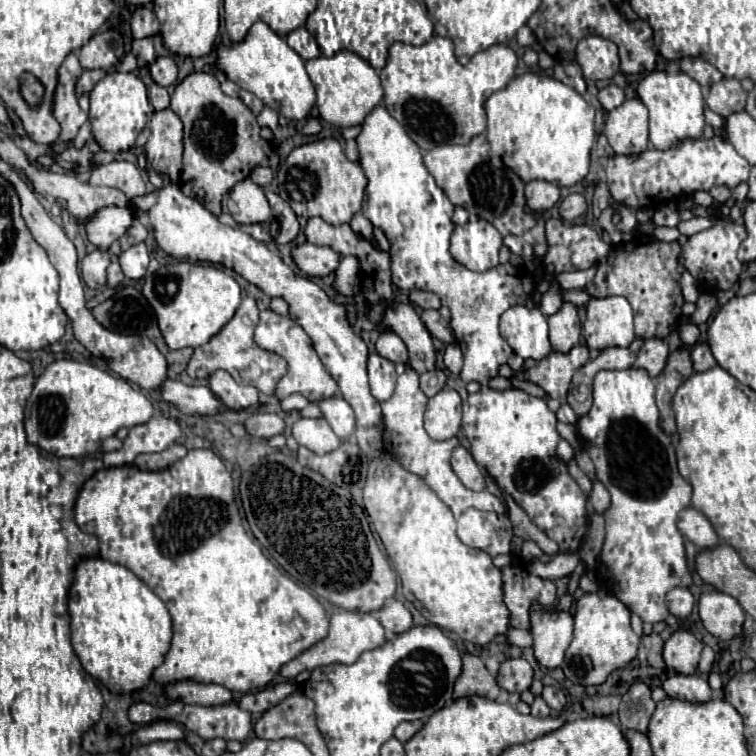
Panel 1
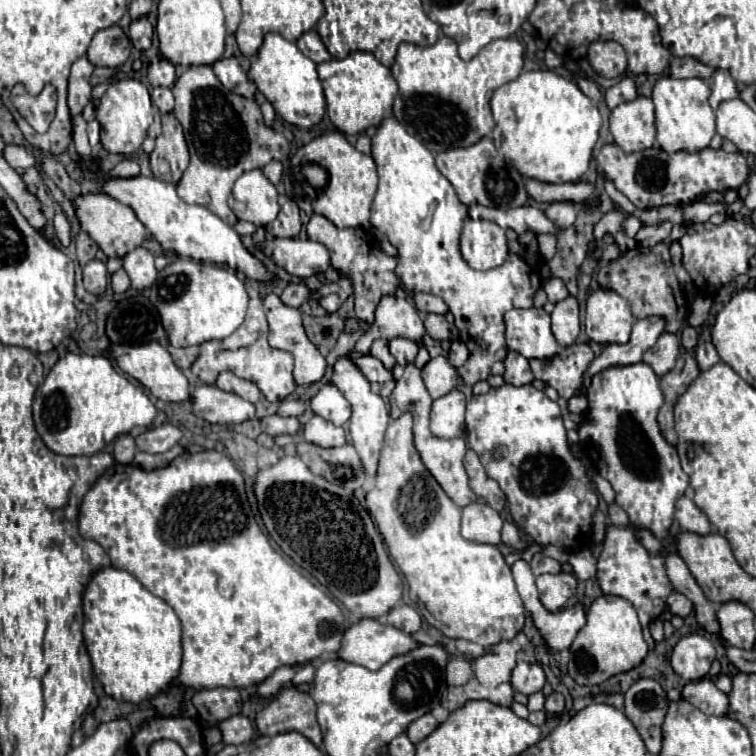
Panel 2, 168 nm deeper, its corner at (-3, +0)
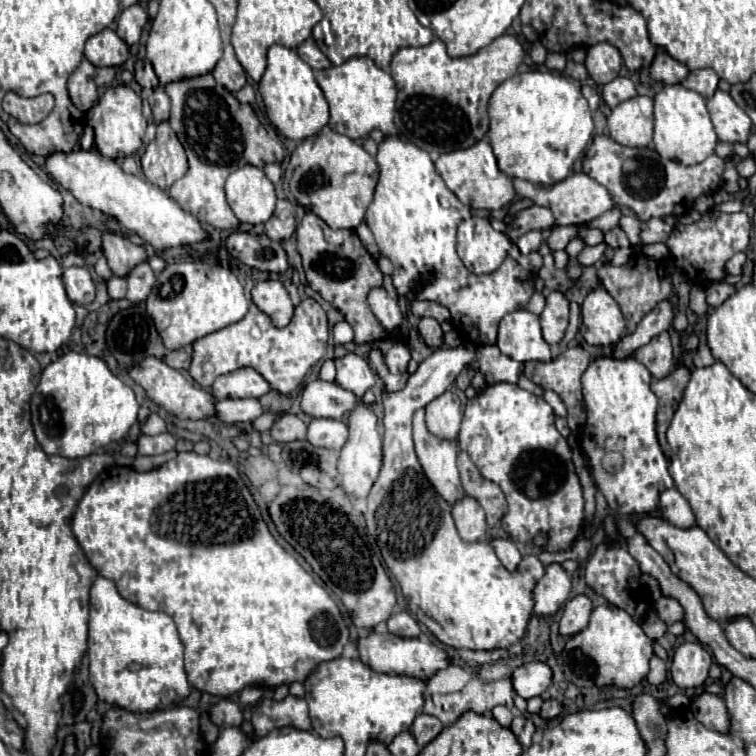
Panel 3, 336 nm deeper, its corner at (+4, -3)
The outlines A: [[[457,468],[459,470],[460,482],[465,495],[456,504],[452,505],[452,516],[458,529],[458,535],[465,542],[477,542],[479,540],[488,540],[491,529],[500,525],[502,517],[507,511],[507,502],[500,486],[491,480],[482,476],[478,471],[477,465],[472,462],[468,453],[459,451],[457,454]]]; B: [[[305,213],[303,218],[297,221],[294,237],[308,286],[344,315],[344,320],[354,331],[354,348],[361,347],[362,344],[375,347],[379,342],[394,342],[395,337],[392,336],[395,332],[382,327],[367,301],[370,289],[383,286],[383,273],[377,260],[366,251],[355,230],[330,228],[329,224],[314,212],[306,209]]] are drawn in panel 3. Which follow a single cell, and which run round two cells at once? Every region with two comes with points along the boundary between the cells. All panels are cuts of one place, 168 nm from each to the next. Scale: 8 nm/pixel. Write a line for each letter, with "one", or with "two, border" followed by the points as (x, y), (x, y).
A: two, border (465, 495), (470, 495), (477, 501), (482, 508), (486, 524), (490, 529)
B: one

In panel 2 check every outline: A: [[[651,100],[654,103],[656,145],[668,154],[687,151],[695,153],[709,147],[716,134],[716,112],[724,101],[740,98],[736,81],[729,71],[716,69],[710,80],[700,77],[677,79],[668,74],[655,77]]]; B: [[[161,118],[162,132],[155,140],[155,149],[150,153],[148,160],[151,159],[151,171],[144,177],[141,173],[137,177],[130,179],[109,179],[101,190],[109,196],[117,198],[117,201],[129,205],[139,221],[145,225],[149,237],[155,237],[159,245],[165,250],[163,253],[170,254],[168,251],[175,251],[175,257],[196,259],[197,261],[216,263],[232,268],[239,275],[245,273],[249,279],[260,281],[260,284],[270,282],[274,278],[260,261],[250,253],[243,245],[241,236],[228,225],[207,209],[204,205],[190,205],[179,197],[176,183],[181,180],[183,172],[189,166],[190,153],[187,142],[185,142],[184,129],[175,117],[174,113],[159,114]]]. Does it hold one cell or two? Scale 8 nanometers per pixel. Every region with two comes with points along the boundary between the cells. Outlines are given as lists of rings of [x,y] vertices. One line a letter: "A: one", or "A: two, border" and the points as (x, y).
A: two, border (707, 81), (709, 87), (708, 104), (714, 113)
B: two, border (149, 174), (162, 179), (175, 184)

